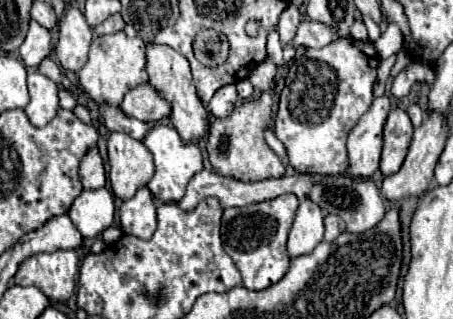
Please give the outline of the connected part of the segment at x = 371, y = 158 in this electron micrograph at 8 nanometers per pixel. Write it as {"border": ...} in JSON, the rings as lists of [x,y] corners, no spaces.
{"border":[[[389,96],[375,98],[369,112],[349,132],[349,140],[347,140],[349,168],[345,172],[347,176],[371,178],[379,170],[379,156],[383,146],[381,132],[389,110],[391,110]]]}

